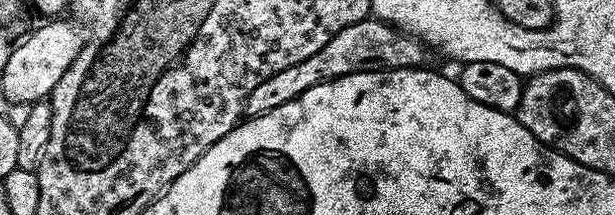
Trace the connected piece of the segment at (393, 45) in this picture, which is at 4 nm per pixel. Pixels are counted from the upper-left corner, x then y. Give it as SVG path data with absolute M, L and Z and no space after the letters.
M374 16L362 18L357 24L349 24L349 28L341 28L321 52L309 56L301 64L293 64L293 68L285 68L277 78L284 82L282 101L288 102L309 87L322 82L328 82L341 76L349 76L353 72L365 72L366 70L400 70L401 68L419 68L429 55L429 50L419 39L411 34L405 34L402 30L396 30L387 22L380 22Z

